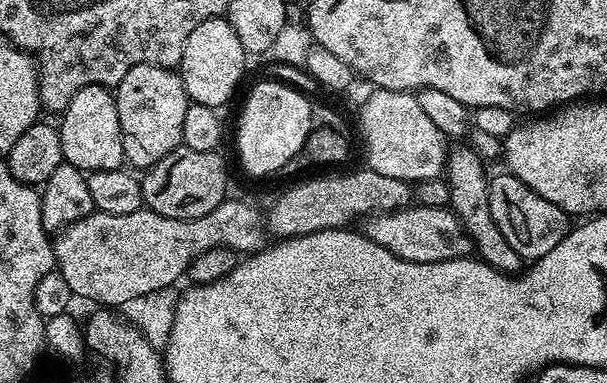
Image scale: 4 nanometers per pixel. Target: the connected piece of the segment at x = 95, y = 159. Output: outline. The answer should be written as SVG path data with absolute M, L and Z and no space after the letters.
M92 83L79 89L79 93L75 93L75 97L71 97L71 101L65 106L60 119L59 130L64 162L86 173L122 170L125 163L123 137L119 129L117 101L110 88Z

